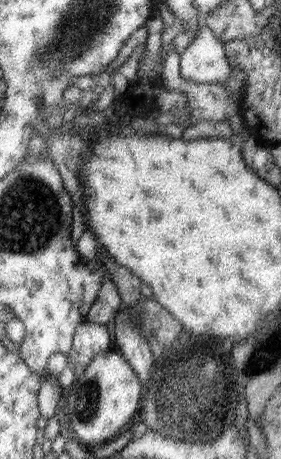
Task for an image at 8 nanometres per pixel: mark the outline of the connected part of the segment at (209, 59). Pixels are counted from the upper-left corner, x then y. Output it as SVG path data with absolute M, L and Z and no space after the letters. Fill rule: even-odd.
M201 27L200 34L191 40L186 49L180 55L180 75L184 79L196 83L219 83L225 85L232 81L232 69L226 52L224 51L225 42L220 40L210 27Z

